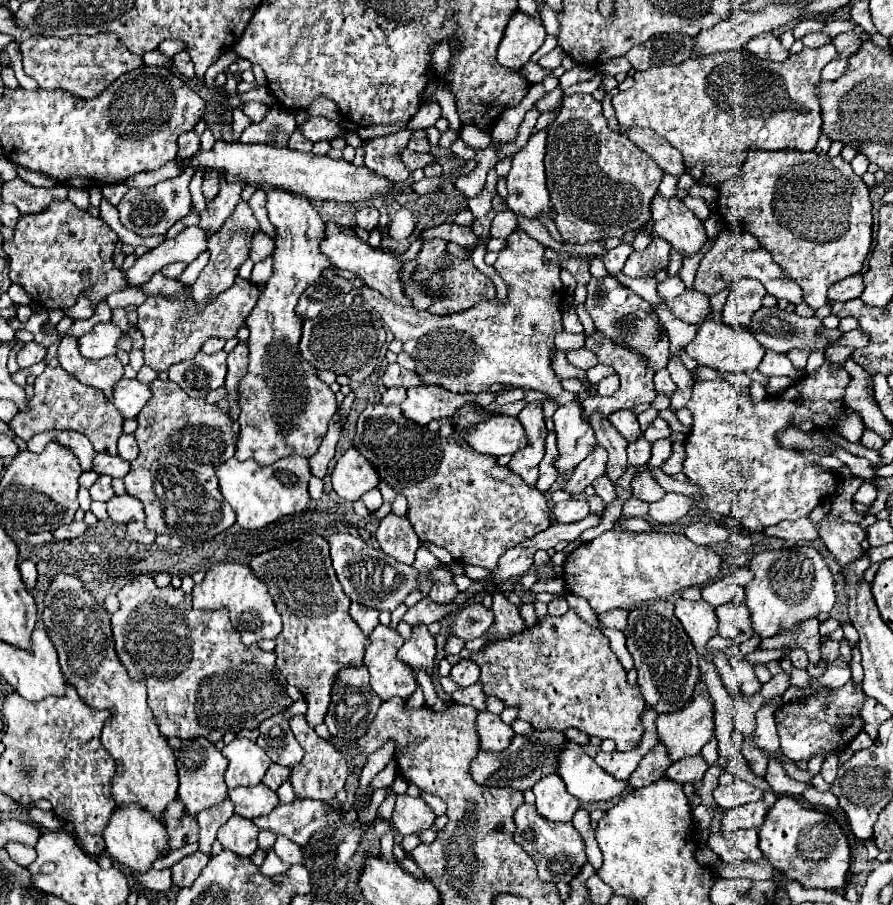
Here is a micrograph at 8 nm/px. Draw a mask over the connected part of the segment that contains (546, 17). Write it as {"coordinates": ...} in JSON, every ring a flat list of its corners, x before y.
{"coordinates":[[542,4,538,6,540,14,542,14,542,22,544,22,544,28,548,34,552,36,558,36,560,34,560,22,558,22,558,16,548,8,548,4]]}

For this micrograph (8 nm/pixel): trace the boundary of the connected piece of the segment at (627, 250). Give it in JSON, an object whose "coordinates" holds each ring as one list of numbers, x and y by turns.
{"coordinates":[[620,244,620,246,616,246,614,250,606,252,606,258,604,258,606,270,608,270,610,274,616,274,618,270,622,270,626,258,628,258,632,252,634,252,634,248,632,248,630,244]]}

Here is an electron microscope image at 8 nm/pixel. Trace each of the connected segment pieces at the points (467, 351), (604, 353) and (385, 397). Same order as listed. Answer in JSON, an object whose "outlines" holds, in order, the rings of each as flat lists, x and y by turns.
{"outlines":[[[514,230,508,236,508,248,498,254,498,260,494,264,496,274,506,282,508,286,508,300,500,302,494,300,482,300,482,304,476,304,474,308,468,308,466,312,456,312,450,316,434,316,430,312,418,312,412,306,400,306,392,300,386,300,384,296,378,296,372,288,358,288,358,294,364,302,368,302,382,318,382,322,390,328,394,338,400,338,404,344,404,352,410,354,410,358,416,362,416,374,422,384,438,384,446,388,448,392,490,392,492,384,512,384,516,388,532,388,540,390,546,396,554,398,560,406,570,404,572,400,578,400,578,394,568,392,558,382,554,370,550,368,550,356,556,352,554,338,558,332,562,332,562,314,560,314,560,302,562,302,562,282,560,282,560,264,546,260,544,246,536,242,534,238,526,236,520,230]],[[596,332,592,338,586,338,586,348,596,352,600,364,608,364,616,370,616,374,620,376,620,390,612,396,612,398,588,398,582,402,582,410,584,410,584,420,590,420,590,414,594,412,602,412,602,416,610,416,616,410,634,410,636,406,644,404,644,402,652,402,654,400,654,382,652,382,652,372,646,368,646,362,642,360,642,356,616,346,612,340,604,338,600,332]],[[386,388,386,392,380,398,380,402,386,406,402,404,402,400,406,400,406,388]]]}

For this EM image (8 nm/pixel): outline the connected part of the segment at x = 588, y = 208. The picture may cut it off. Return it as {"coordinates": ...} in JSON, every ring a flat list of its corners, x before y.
{"coordinates":[[574,94,564,98,562,110,548,126,548,146,546,146,546,180,550,192,550,206,554,208,554,222,562,238,570,244,586,244,602,238,620,238,622,234,640,228,650,220,650,200,656,196,658,184,664,172,656,162,642,152,628,138,612,132,602,114,602,104,592,94]]}

